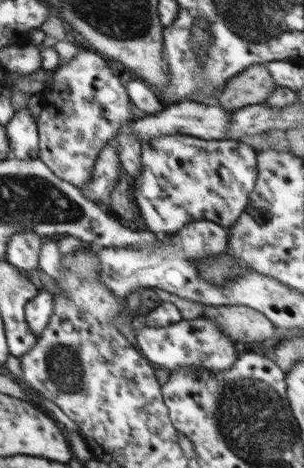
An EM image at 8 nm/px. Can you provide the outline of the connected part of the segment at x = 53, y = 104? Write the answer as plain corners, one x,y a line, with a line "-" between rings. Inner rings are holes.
85,49
80,50
66,66
61,64
53,71
52,78
46,82
40,95
44,108
37,119
41,150
38,152
38,159
47,163
61,179
79,188
88,186
88,182
94,176
95,162
100,152
103,152
120,132
120,126
134,118
131,97
127,93
126,86
122,85
119,77
100,55

